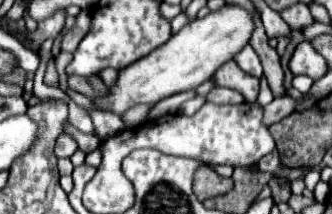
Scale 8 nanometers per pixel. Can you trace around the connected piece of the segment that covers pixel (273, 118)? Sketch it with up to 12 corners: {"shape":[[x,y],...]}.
{"shape":[[290,96],[264,106],[264,124],[280,122],[294,112]]}

